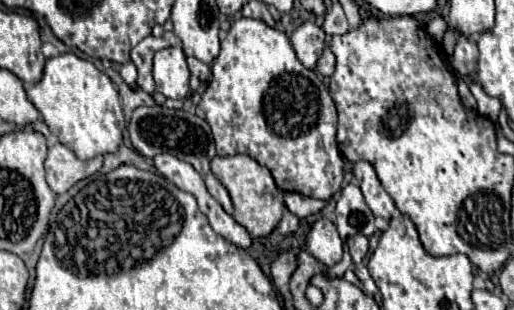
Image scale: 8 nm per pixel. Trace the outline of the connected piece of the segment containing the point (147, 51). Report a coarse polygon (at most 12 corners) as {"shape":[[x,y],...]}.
{"shape":[[173,32],[161,38],[147,36],[133,50],[131,60],[139,72],[137,84],[149,96],[155,92],[151,76],[153,54],[181,46]]}

